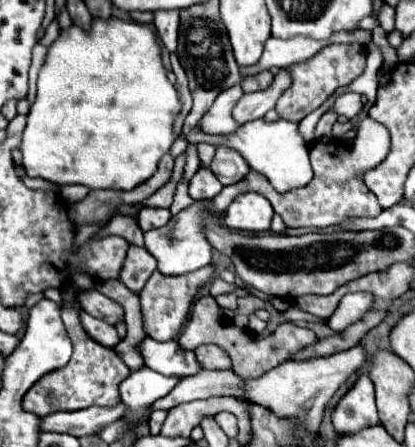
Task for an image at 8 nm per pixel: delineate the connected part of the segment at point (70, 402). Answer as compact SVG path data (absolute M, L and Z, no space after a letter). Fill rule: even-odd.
M73 287L73 291L75 291L73 299L67 303L61 303L61 318L67 334L73 341L71 361L65 367L43 375L23 397L23 409L29 413L35 413L37 417L45 417L55 411L87 409L91 405L115 407L121 401L119 399L119 383L123 379L127 379L127 375L131 375L129 367L123 363L123 359L113 349L99 345L97 341L93 341L87 335L87 331L81 325L81 319L79 319L79 313L83 311L83 307L79 303L79 295L85 289Z

